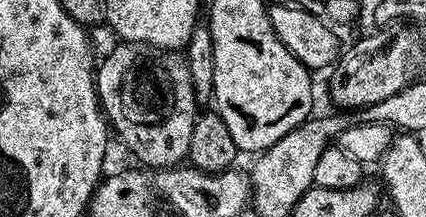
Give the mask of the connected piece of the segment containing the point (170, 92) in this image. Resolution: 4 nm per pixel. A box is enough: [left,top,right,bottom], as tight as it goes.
[94,42,198,170]

